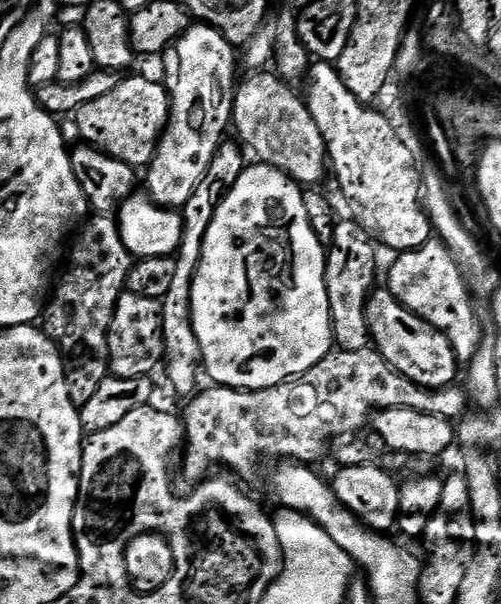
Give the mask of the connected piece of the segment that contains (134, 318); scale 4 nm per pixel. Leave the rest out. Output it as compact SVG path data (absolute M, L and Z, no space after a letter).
M123 292L118 297L118 303L112 316L112 324L108 332L108 348L106 349L108 370L115 378L131 378L140 376L145 378L153 375L154 369L159 369L164 358L164 336L162 335L162 304L156 300L148 300L145 296L136 296L129 292Z

